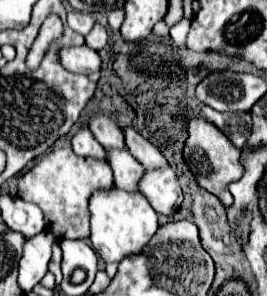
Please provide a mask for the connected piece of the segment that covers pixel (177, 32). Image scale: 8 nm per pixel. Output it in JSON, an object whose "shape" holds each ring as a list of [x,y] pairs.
{"shape":[[[182,18],[181,21],[171,27],[170,36],[179,47],[185,46],[190,26],[191,21]]]}

